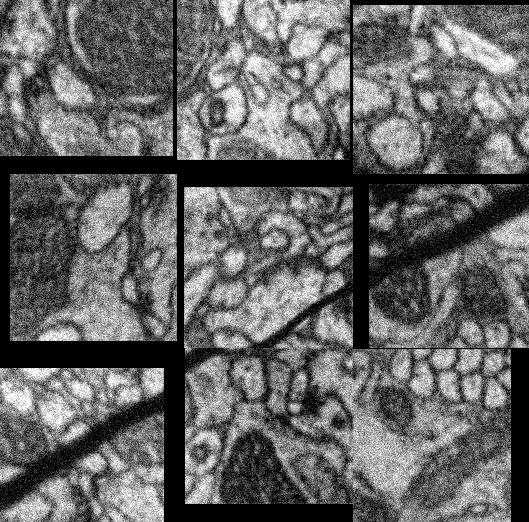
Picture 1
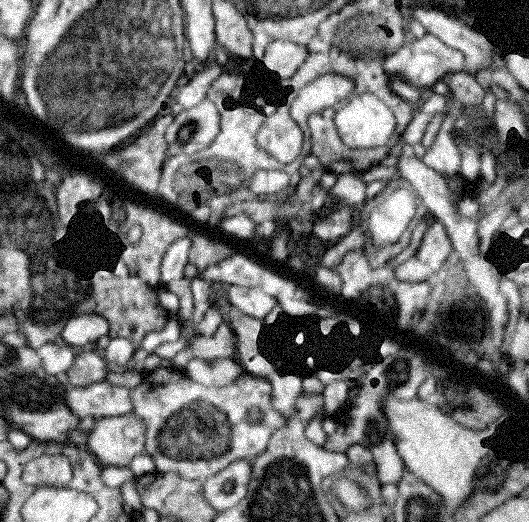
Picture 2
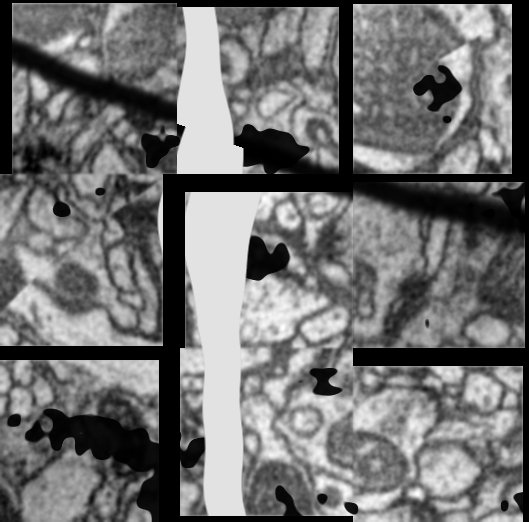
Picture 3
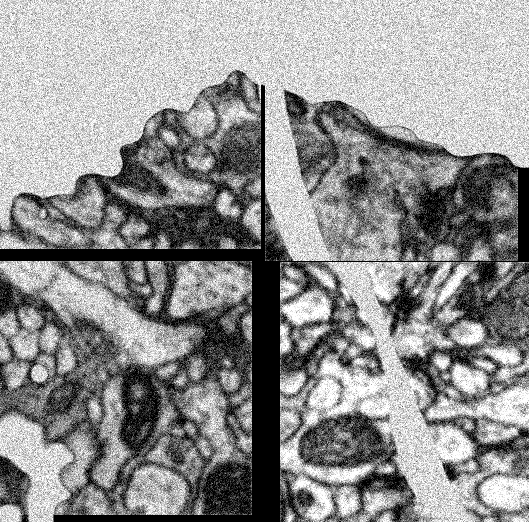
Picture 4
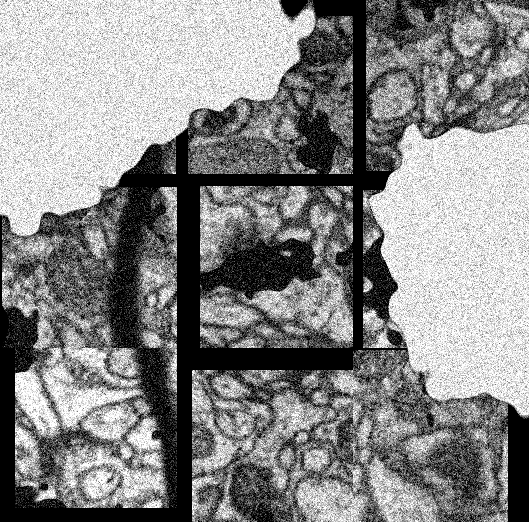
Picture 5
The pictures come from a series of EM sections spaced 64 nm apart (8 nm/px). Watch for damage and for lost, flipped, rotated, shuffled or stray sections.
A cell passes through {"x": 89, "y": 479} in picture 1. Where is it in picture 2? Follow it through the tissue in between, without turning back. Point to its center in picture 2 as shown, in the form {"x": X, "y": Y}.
{"x": 130, "y": 495}

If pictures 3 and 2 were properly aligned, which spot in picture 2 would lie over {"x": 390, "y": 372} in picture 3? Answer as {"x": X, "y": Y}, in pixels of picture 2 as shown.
{"x": 171, "y": 351}

